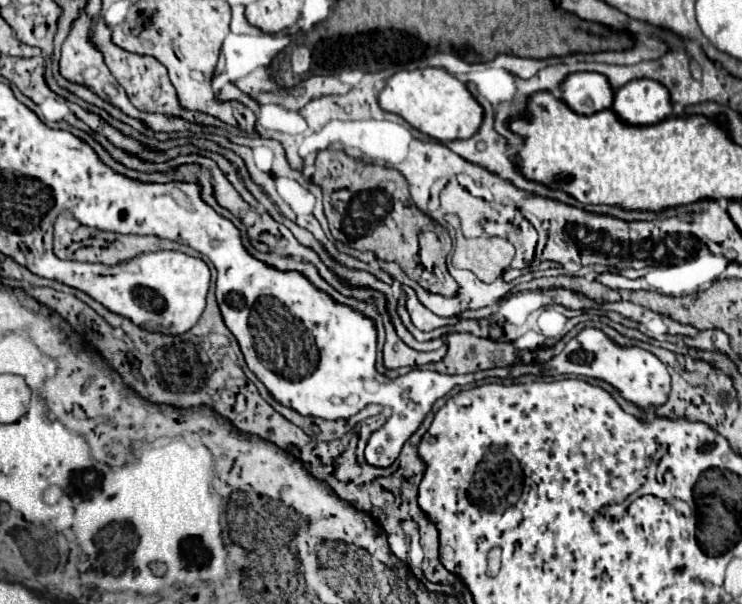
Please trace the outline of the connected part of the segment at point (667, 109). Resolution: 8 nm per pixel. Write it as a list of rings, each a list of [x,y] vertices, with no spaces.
[[[653,79],[629,81],[617,89],[611,109],[629,125],[653,125],[673,115],[669,89]]]

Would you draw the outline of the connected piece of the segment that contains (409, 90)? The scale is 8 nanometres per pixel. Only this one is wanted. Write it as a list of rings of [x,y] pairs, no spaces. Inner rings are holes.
[[[441,67],[395,73],[379,93],[379,105],[385,111],[401,115],[415,129],[437,141],[471,139],[479,131],[485,115],[483,107],[477,103],[467,85]]]

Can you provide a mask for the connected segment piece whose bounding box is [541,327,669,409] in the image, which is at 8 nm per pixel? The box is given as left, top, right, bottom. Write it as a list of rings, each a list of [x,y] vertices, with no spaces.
[[[585,327],[565,345],[565,349],[559,355],[541,363],[541,373],[543,375],[545,373],[547,375],[585,375],[585,377],[607,381],[627,401],[643,409],[659,407],[661,403],[667,401],[667,395],[669,395],[669,373],[653,353],[637,345],[631,345],[631,347],[617,345],[607,333],[595,327]]]

